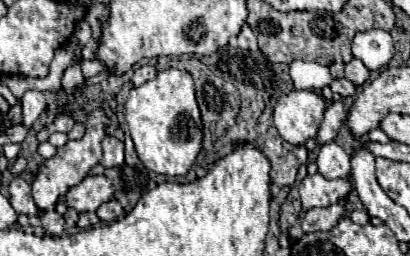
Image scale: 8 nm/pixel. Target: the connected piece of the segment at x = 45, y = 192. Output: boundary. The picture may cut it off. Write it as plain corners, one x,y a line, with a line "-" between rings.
96,108
92,112
86,114
86,132
80,140
68,140
64,146
58,148
54,158
48,158
42,162
42,166
38,168
38,174
32,182
32,196
36,206
44,212
44,210
52,210
56,206
56,202
68,192
68,188
76,186
78,182
84,180
84,176
90,172
92,166
96,166
102,158
102,148
100,142
106,136
106,124
110,124
110,118
106,116
106,112
102,108

